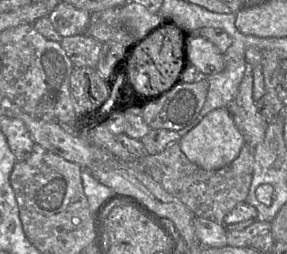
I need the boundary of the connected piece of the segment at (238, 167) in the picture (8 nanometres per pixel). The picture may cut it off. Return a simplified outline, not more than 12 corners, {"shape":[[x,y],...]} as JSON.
{"shape":[[179,143],[138,167],[195,217],[217,224],[245,202],[255,147],[218,170]]}

